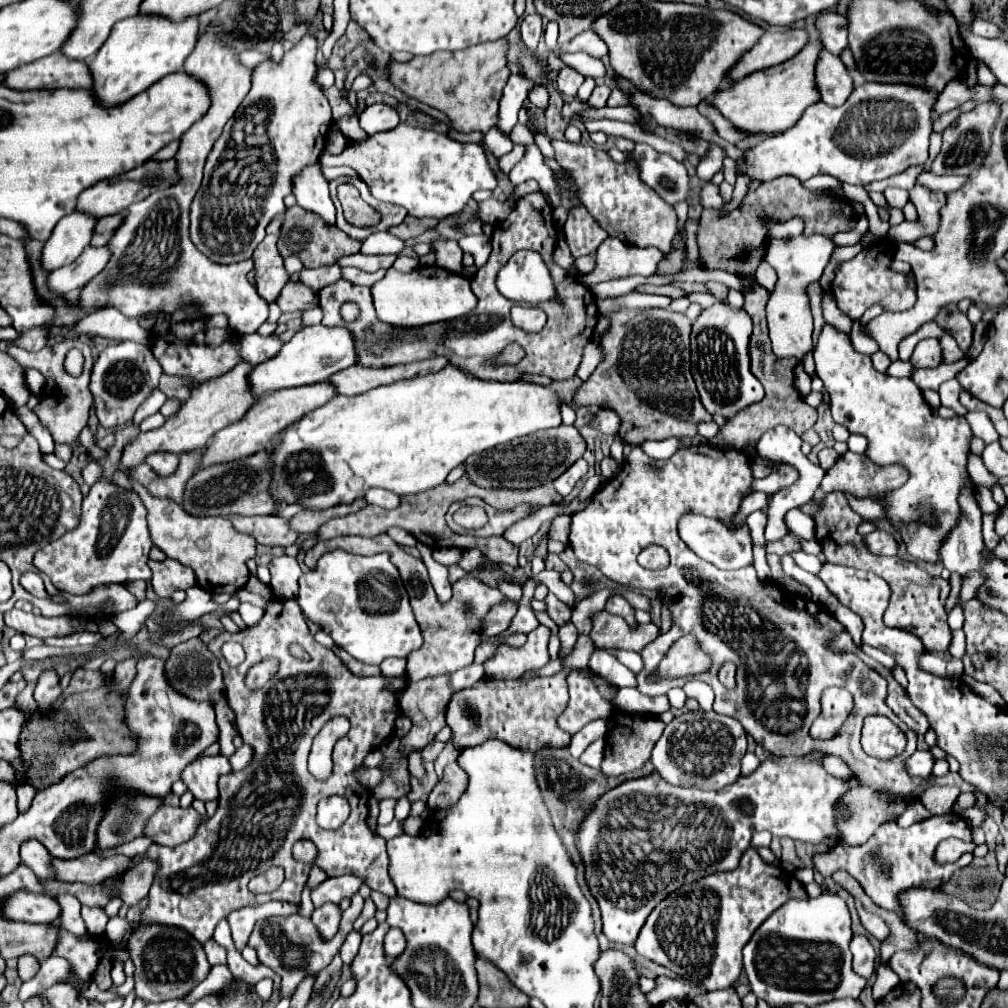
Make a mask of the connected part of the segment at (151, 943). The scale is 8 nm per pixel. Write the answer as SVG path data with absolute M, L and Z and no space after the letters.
M150 923L138 927L128 941L130 957L136 965L136 995L144 1001L168 1001L168 999L182 999L186 997L200 981L206 979L212 965L206 959L206 953L200 941L182 929Z

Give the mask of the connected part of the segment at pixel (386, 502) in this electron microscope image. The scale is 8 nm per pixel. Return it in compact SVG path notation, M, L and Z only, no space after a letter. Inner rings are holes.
M368 489L364 499L370 505L378 505L382 509L394 509L394 507L398 507L398 501L400 501L400 497L396 493L390 493L386 489Z

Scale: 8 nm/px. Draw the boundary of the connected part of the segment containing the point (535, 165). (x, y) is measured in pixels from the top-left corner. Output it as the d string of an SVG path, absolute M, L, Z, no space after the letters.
M528 145L526 147L526 157L521 159L518 164L509 172L508 178L514 185L520 185L528 179L536 179L546 201L552 205L552 207L558 207L560 205L560 191L558 191L558 185L554 183L554 175L552 171L546 167L544 163L544 157L540 153L540 149L536 145Z

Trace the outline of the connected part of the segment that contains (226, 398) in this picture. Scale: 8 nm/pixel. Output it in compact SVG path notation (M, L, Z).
M238 363L230 373L216 377L214 381L206 381L206 385L198 385L198 389L192 389L190 397L186 403L180 407L180 411L172 417L166 419L166 425L148 433L140 433L126 449L122 455L122 469L126 471L128 467L140 465L148 453L154 451L170 451L170 453L184 453L190 449L202 449L210 443L216 431L224 429L226 425L242 419L246 411L256 403L256 395L250 389L248 383L248 373L254 369L250 363Z

